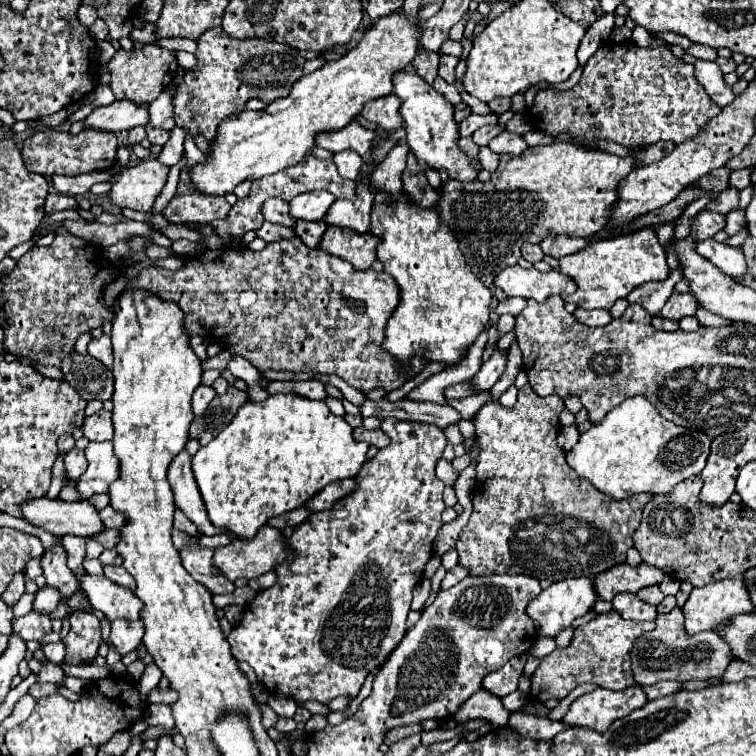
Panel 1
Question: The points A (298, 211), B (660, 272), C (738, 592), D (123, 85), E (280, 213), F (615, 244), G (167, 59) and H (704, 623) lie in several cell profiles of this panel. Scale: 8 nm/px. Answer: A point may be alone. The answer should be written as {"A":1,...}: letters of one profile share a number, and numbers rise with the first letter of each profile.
{"A":1,"B":2,"C":3,"D":4,"E":5,"F":2,"G":4,"H":3}

